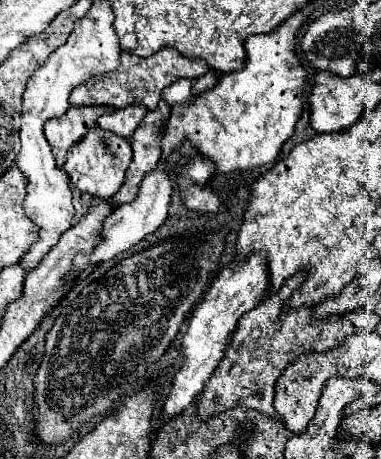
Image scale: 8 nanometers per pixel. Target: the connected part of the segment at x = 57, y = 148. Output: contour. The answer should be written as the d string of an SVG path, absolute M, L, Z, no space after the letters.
M110 105L102 107L70 107L62 117L54 117L46 121L44 133L54 151L56 165L62 167L66 161L66 151L70 145L82 139L82 135L96 125L96 119L104 113L116 111Z

